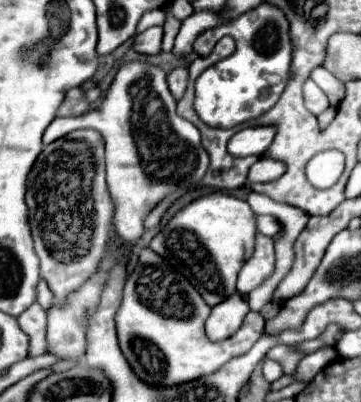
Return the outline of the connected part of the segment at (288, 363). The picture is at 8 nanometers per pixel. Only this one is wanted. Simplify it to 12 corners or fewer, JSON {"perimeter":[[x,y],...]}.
{"perimeter":[[275,345],[267,357],[277,359],[285,373],[295,375],[305,357],[295,345]]}

